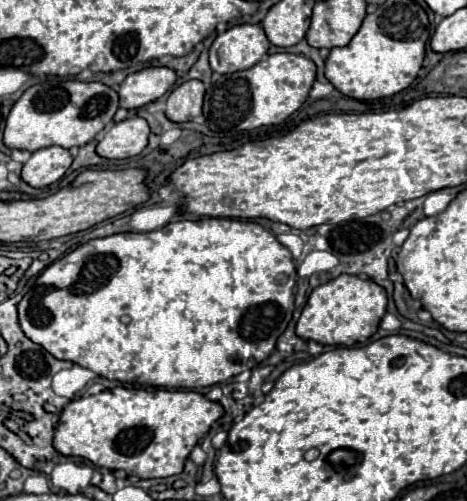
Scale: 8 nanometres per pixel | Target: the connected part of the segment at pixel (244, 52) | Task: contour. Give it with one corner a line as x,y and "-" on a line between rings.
236,25
220,33
210,47
210,67
220,75
246,71
268,53
268,39
260,25

